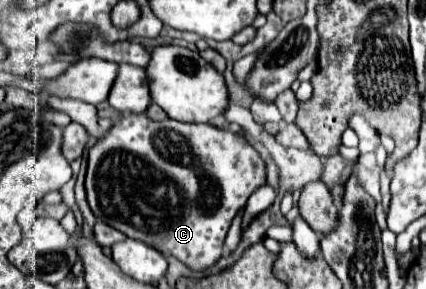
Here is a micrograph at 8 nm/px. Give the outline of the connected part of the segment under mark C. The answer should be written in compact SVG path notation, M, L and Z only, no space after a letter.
M122 114L88 152L86 194L94 216L128 238L146 242L162 254L172 254L194 270L212 266L220 254L232 218L250 192L266 182L264 162L238 134L212 124L184 124L178 120L152 122L146 114Z

